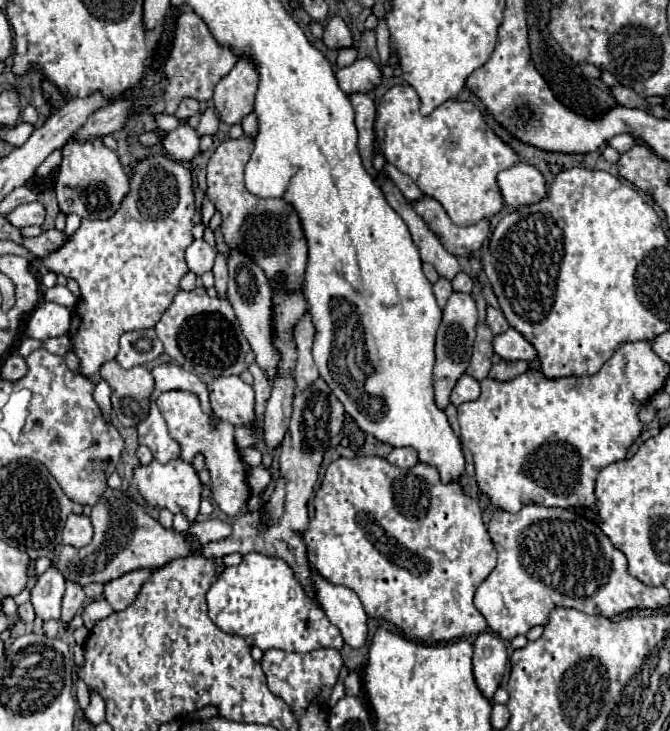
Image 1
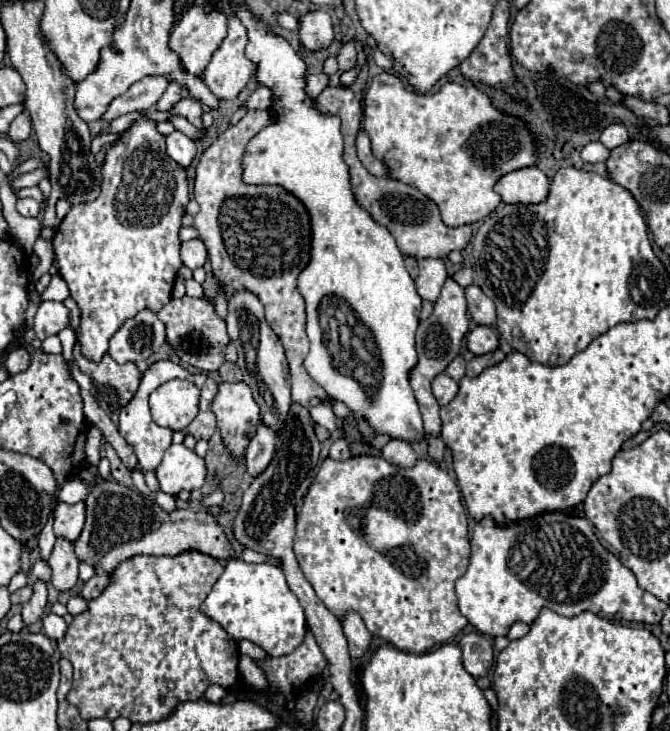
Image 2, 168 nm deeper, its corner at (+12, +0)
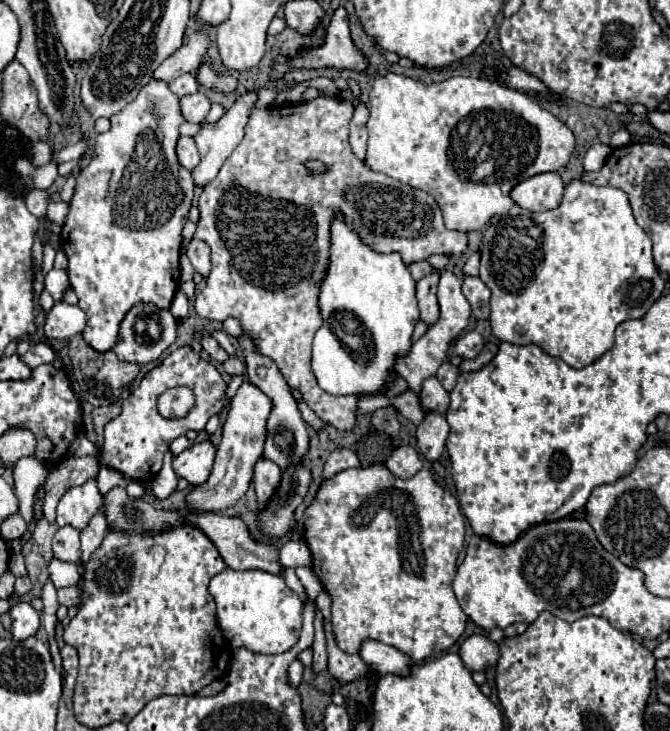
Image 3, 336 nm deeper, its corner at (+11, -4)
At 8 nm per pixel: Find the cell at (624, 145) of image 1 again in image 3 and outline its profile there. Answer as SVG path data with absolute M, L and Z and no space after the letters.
M617 130L611 136L611 142L609 142L611 148L621 148L621 146L627 146L627 144L631 144L631 134L627 130Z

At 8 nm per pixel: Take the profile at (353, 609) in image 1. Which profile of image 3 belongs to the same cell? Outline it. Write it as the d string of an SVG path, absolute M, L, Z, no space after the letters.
M363 640L361 648L359 648L359 656L377 674L405 672L405 668L409 668L409 664L411 664L409 656L405 656L397 648L381 644L377 640Z

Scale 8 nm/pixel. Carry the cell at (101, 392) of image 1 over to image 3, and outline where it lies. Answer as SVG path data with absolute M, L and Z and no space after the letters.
M89 480L83 486L71 488L59 500L57 506L57 526L73 526L75 530L83 530L89 520L101 510L101 492L97 488L97 480Z

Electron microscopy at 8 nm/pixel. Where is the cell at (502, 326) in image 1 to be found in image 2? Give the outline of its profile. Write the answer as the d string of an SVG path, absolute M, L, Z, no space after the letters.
M470 284L466 288L466 300L468 300L468 312L476 324L482 324L482 326L496 324L494 302L480 290L480 286Z

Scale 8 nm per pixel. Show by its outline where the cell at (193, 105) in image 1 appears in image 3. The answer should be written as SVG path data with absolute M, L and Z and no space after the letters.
M185 74L185 76L179 76L177 80L173 80L169 84L171 92L177 96L177 98L183 98L187 94L195 94L197 92L197 80L193 74Z

